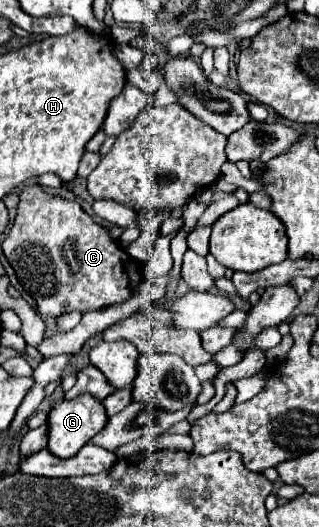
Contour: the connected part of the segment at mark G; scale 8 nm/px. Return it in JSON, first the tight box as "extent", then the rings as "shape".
{"extent":[47,394,107,458],"shape":[[[91,394],[85,396],[77,396],[73,400],[61,400],[57,402],[47,418],[47,432],[49,432],[49,444],[47,450],[51,454],[55,454],[57,458],[71,458],[75,456],[97,432],[103,430],[103,426],[107,424],[107,414],[103,404],[93,398]]]}

